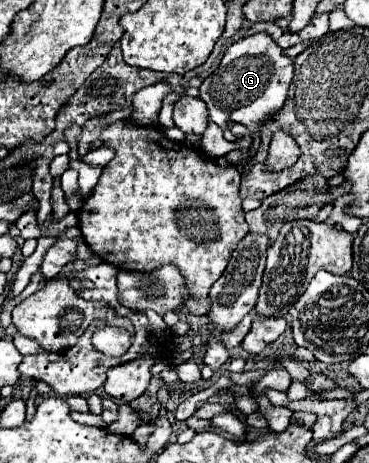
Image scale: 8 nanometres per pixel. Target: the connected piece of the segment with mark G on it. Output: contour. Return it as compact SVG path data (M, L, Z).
M255 33L229 45L219 67L201 83L199 97L207 103L209 119L219 127L225 127L227 121L237 121L257 131L261 121L283 107L291 77L293 59L285 55L269 33Z

